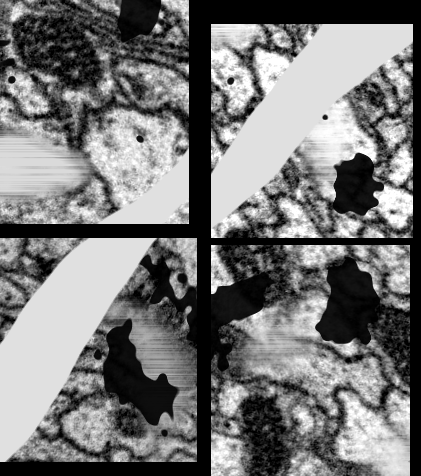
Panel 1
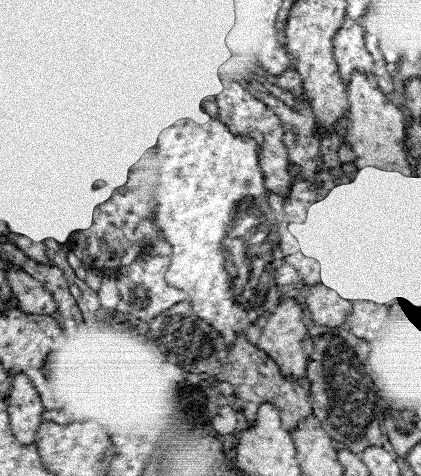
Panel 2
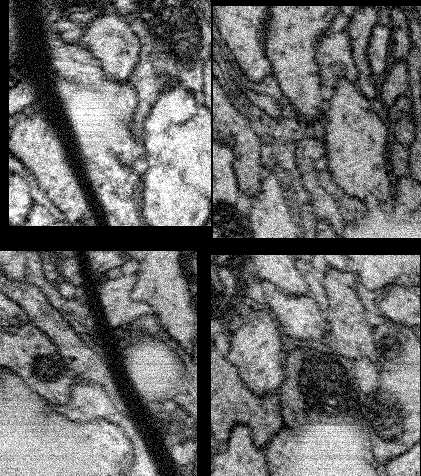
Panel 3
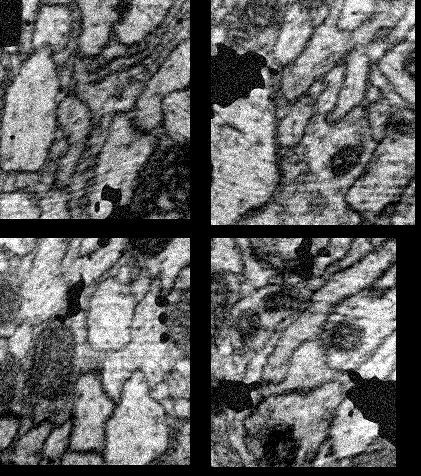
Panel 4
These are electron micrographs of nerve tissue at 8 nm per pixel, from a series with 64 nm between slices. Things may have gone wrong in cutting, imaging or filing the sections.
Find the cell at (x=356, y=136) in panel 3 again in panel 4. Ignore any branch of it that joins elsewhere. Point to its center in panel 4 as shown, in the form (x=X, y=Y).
(x=26, y=114)

